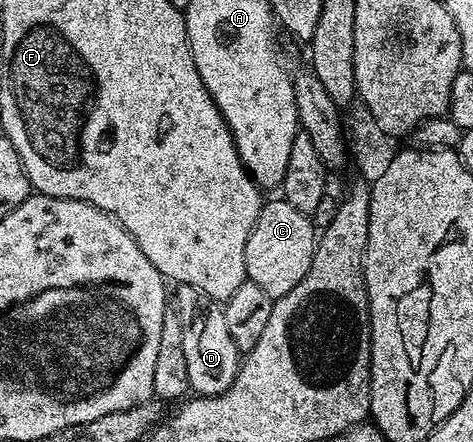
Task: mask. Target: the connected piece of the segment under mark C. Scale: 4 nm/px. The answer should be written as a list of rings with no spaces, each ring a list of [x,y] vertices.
[[[275,197],[267,203],[265,200],[258,208],[258,216],[250,228],[246,248],[242,251],[245,278],[260,285],[260,289],[264,289],[264,293],[268,293],[273,300],[292,293],[292,289],[304,281],[304,273],[308,273],[312,265],[315,242],[316,228],[311,216],[296,209],[296,205],[287,199]]]

